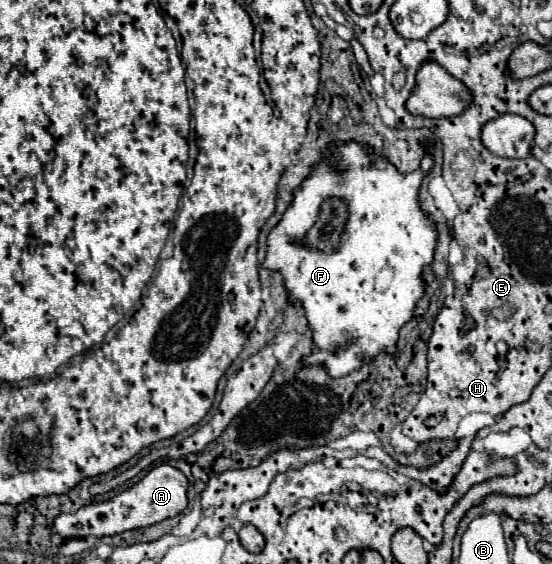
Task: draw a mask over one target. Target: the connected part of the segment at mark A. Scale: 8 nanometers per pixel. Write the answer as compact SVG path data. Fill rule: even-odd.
M163 462L153 470L149 470L143 480L123 490L121 494L111 496L109 500L103 502L91 502L73 514L59 514L55 518L55 532L65 540L87 536L101 538L101 536L115 536L125 530L135 530L141 526L151 526L163 522L165 518L181 514L187 508L187 490L189 490L187 476L181 470L173 468L171 464Z

